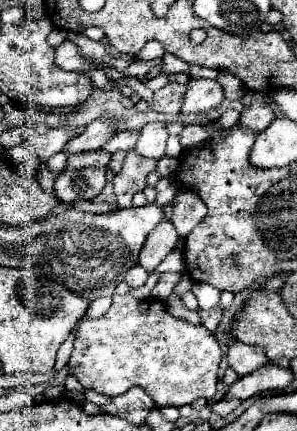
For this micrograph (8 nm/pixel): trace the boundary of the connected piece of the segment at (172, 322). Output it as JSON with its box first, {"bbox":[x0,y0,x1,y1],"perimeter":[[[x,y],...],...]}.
{"bbox":[63,294,223,408],"perimeter":[[[113,294],[113,304],[103,316],[79,324],[75,332],[75,348],[63,370],[77,378],[85,390],[95,390],[107,396],[117,396],[131,386],[139,386],[153,398],[159,408],[165,408],[191,404],[197,398],[211,400],[215,396],[215,386],[219,380],[217,370],[221,358],[223,352],[215,336],[205,326],[193,326],[185,320],[171,316],[163,300],[137,300],[131,294]]]}

